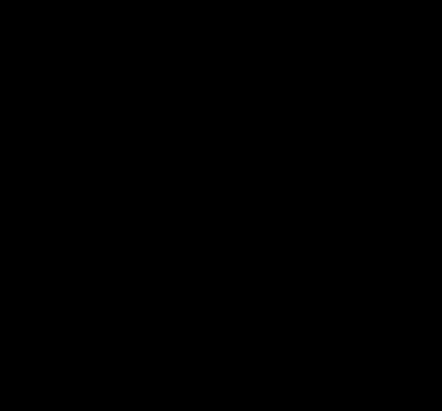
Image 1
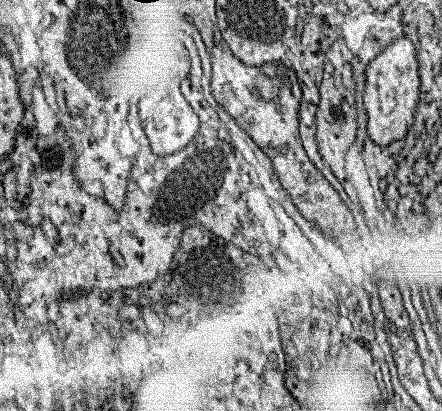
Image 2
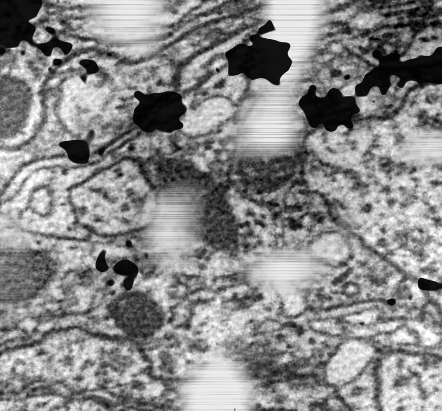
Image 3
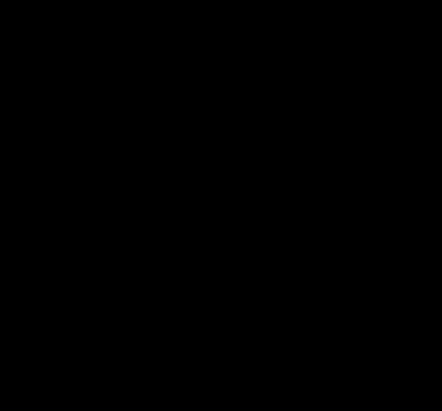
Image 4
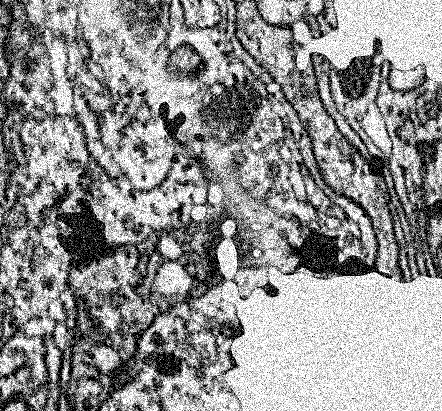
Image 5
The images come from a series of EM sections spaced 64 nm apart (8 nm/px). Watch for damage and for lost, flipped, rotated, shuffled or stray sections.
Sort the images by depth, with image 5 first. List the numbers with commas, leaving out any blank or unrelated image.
5, 2, 3

